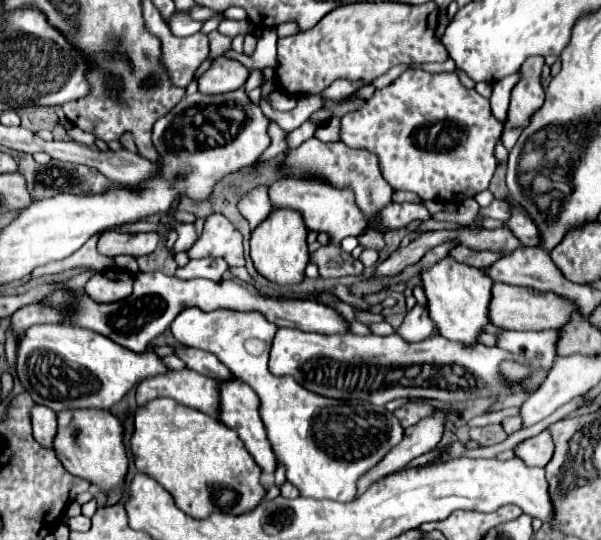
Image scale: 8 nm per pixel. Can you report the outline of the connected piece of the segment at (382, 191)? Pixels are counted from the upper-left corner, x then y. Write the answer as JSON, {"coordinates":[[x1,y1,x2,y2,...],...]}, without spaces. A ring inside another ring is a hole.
{"coordinates":[[317,137,307,139,297,149,289,149,285,153,285,161,281,165,283,177,297,177,297,179,321,179,329,181,329,185,337,189,351,189,355,195,355,203,361,209,361,213,367,217,367,223,373,225,375,217,393,203,393,189,389,183,381,177,377,157,365,149,351,149,341,141,335,143,323,143]]}

